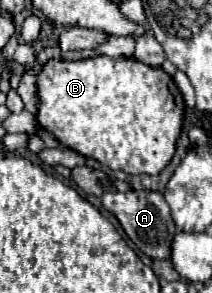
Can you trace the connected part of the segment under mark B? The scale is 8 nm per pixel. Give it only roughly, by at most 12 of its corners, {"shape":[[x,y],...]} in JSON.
{"shape":[[136,58],[50,60],[38,124],[126,174],[174,156],[184,98]]}

